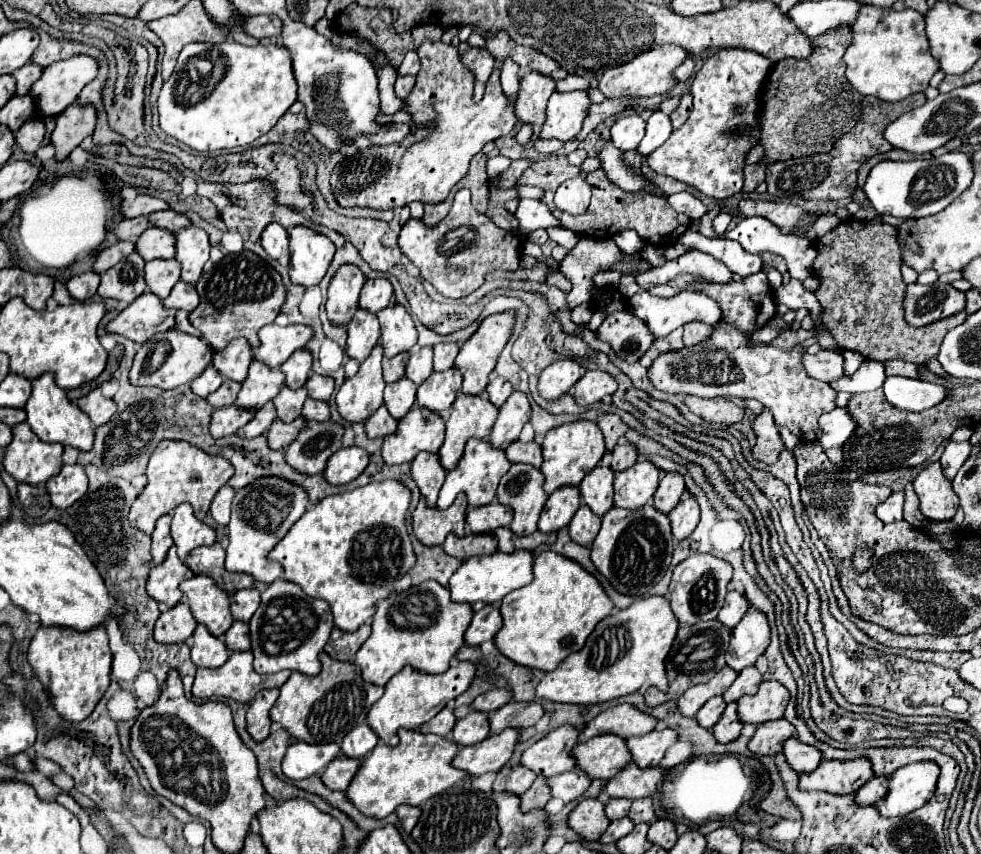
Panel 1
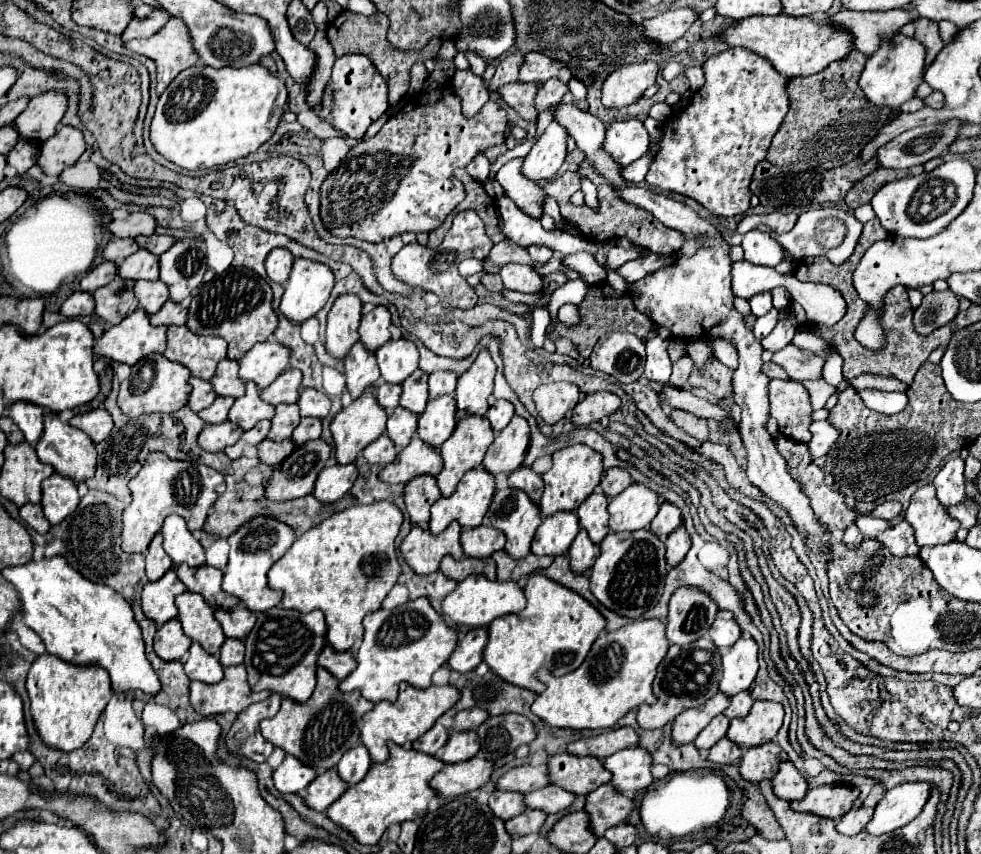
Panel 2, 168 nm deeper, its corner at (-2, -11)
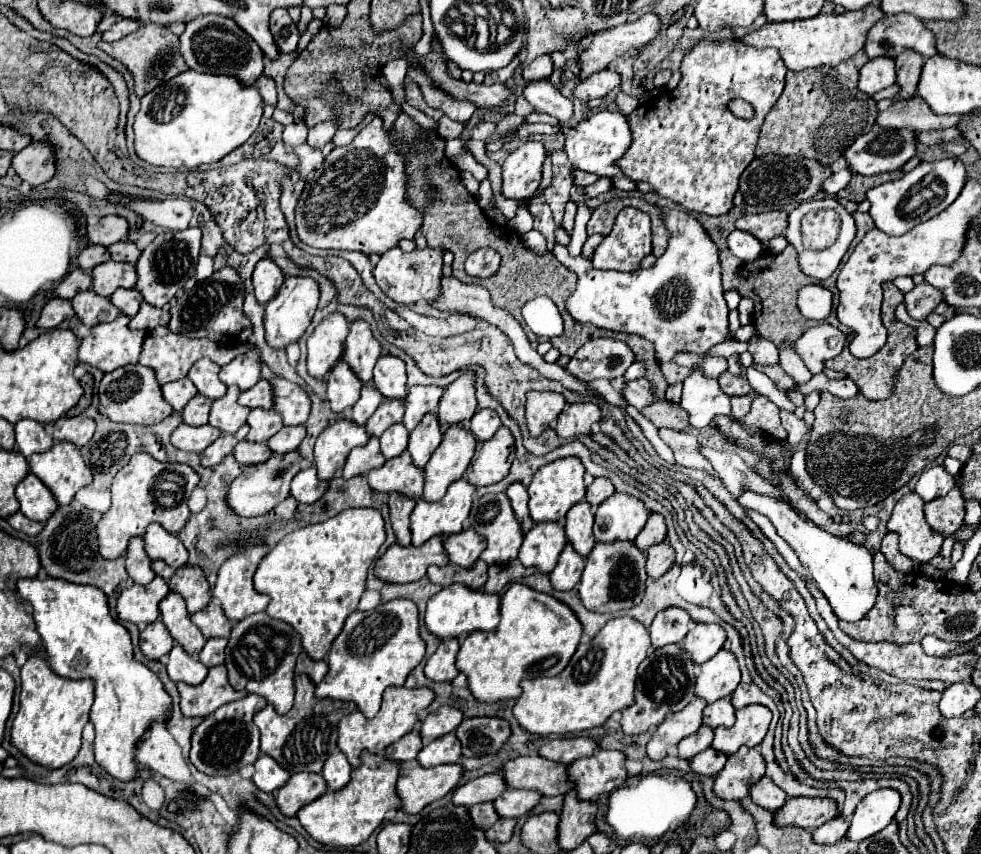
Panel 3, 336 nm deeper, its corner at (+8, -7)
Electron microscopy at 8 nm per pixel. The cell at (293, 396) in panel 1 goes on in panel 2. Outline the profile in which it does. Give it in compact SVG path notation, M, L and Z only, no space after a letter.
M278 404L276 414L272 418L272 428L268 438L274 442L282 442L292 436L292 430L300 424L300 414L296 404Z

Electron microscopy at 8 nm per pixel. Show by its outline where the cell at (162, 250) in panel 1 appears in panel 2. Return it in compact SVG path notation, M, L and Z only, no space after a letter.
M142 248L118 264L118 276L128 280L158 280L158 256Z

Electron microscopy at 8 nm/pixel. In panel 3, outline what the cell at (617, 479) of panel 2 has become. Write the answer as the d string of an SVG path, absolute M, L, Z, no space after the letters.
M594 478L594 482L588 486L586 492L586 500L592 504L592 508L596 508L598 504L602 504L608 496L612 496L616 490L612 486L612 482L608 478Z

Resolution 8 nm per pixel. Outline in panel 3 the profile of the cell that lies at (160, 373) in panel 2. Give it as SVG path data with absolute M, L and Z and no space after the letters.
M128 364L104 374L100 382L100 412L114 422L156 424L172 414L172 406L164 400L162 388L152 368L146 368L142 364Z

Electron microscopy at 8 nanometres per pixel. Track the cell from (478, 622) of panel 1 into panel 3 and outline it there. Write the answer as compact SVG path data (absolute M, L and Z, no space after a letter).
M442 640L438 650L426 662L426 668L424 668L426 676L436 682L454 680L458 674L458 668L456 668L458 648L460 648L460 640Z

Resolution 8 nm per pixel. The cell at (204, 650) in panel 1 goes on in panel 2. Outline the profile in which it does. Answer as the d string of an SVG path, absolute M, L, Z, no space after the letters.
M192 644L188 650L188 660L184 664L184 672L190 680L198 680L204 684L216 684L224 676L224 668L220 660L200 648L200 644Z

